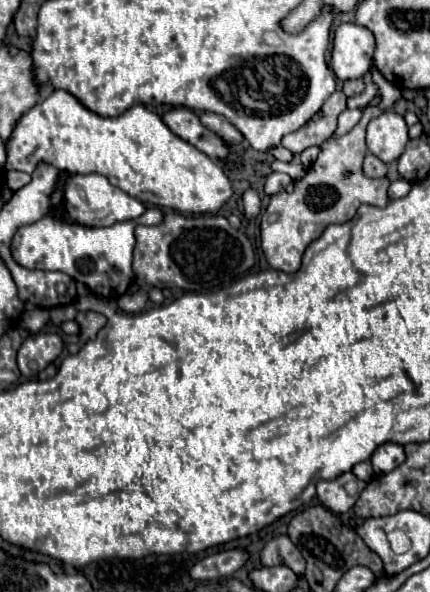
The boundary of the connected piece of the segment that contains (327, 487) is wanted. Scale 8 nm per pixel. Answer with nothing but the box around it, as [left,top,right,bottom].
[318,473,358,513]

